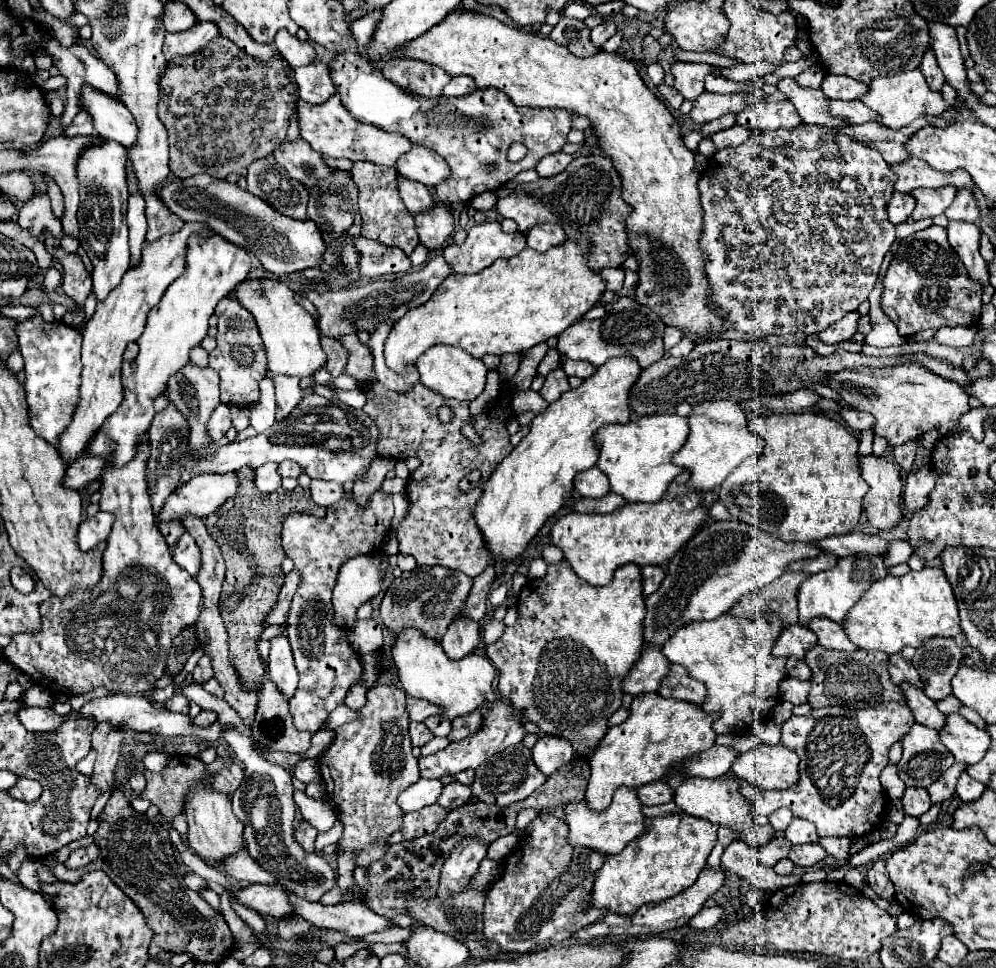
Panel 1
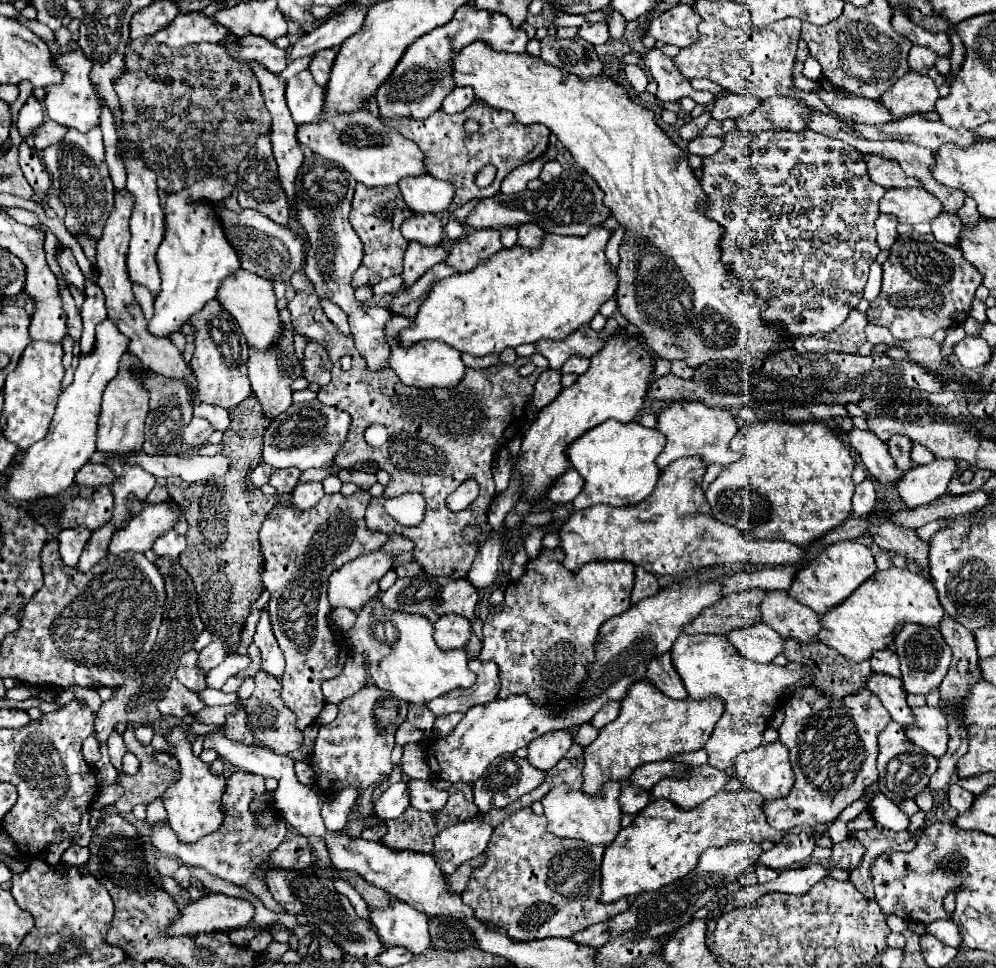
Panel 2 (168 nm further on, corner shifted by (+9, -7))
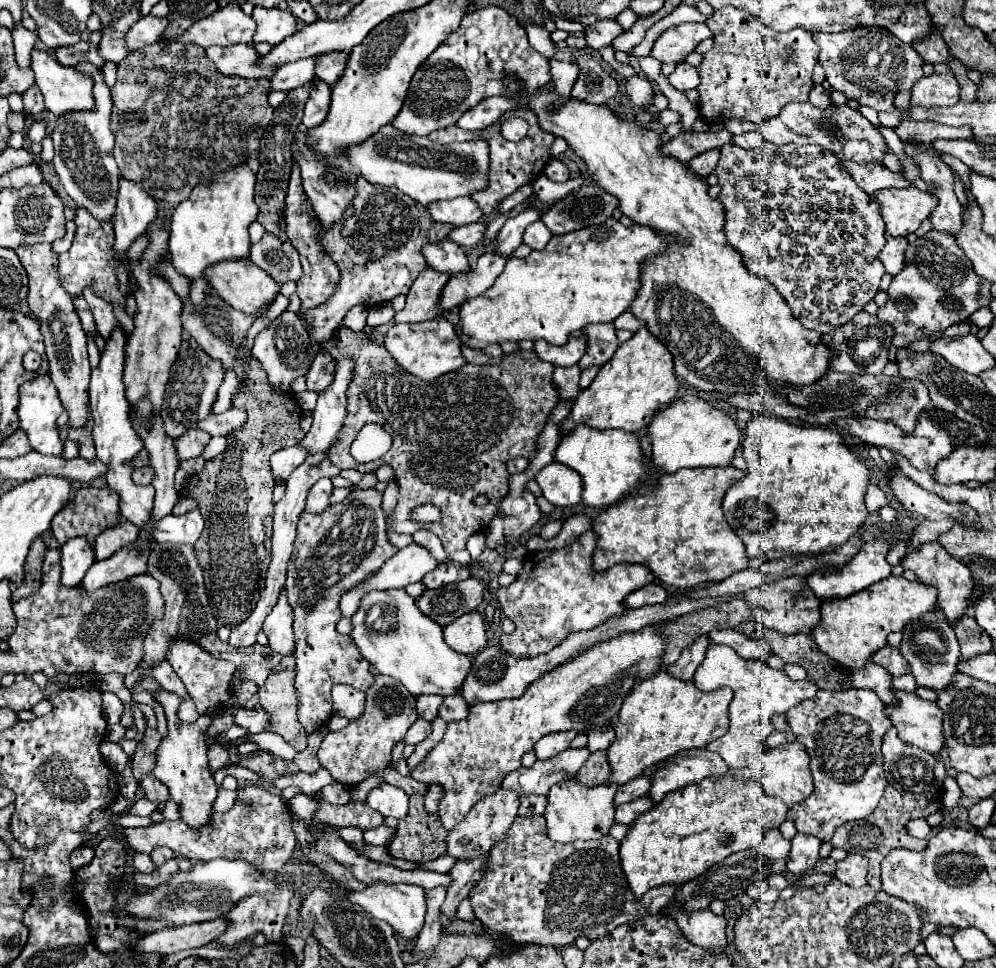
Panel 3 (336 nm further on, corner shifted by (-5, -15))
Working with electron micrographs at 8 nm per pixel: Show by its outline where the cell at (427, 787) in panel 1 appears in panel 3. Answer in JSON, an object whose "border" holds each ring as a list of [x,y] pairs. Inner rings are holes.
{"border":[[[380,784],[374,790],[368,792],[366,804],[380,812],[382,816],[392,816],[392,818],[404,818],[408,812],[408,794],[396,786]]]}

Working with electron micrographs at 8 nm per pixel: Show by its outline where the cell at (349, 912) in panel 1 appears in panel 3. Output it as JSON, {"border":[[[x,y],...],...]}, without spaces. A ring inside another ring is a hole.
{"border":[[[258,786],[240,788],[234,808],[224,814],[214,814],[212,824],[204,824],[204,828],[188,828],[184,820],[166,820],[146,828],[122,828],[122,834],[128,846],[138,852],[150,854],[154,846],[168,846],[174,854],[188,858],[190,862],[210,862],[216,858],[246,858],[262,872],[282,870],[282,866],[292,858],[292,852],[296,848],[292,816],[286,802],[276,792]]]}

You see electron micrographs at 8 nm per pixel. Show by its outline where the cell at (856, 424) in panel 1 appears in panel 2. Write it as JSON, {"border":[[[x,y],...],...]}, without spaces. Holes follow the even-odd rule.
{"border":[[[852,428],[848,432],[848,440],[850,440],[850,446],[860,454],[862,464],[866,466],[870,476],[874,476],[876,480],[880,480],[884,484],[888,484],[888,482],[896,484],[902,478],[902,474],[894,466],[892,456],[888,454],[888,444],[878,440],[878,436],[874,436],[874,432]]]}

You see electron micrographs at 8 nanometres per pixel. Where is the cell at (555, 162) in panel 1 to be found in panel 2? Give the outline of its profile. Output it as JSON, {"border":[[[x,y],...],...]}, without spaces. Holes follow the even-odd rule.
{"border":[[[552,160],[552,162],[546,162],[546,164],[544,164],[544,168],[542,168],[542,172],[540,172],[540,180],[542,180],[542,182],[550,182],[550,180],[558,178],[560,174],[562,174],[560,162]]]}

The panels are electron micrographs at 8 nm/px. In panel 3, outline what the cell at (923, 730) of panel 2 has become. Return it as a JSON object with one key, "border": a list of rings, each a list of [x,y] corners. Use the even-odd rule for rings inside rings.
{"border":[[[894,690],[896,704],[888,704],[886,712],[898,730],[900,740],[918,746],[926,752],[940,752],[944,748],[944,728],[940,708],[912,692]]]}

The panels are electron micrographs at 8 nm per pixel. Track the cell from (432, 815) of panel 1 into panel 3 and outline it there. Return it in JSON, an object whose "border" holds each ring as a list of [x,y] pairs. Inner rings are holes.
{"border":[[[410,796],[408,816],[398,820],[388,852],[400,860],[410,860],[416,864],[428,862],[438,858],[448,848],[446,836],[448,830],[440,824],[440,818],[424,810],[422,796]]]}

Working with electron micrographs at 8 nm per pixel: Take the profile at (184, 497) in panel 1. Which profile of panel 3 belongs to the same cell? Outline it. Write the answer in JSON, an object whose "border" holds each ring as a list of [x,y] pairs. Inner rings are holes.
{"border":[[[134,546],[130,548],[122,548],[118,550],[112,558],[108,560],[96,560],[86,576],[80,582],[80,588],[90,594],[98,588],[104,588],[108,584],[116,584],[122,580],[128,580],[136,574],[144,574],[146,572],[146,560],[148,560],[150,550],[146,550],[146,554],[138,554],[134,552]]]}

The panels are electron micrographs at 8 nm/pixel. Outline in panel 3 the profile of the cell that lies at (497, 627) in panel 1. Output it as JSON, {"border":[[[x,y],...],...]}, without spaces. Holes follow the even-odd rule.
{"border":[[[470,576],[468,580],[454,582],[438,590],[426,590],[416,600],[416,604],[428,618],[438,622],[440,626],[446,626],[458,616],[476,610],[484,600],[484,592],[486,584]]]}

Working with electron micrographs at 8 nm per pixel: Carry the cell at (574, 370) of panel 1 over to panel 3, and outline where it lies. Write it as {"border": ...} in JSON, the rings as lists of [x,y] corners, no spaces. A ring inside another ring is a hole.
{"border":[[[614,322],[588,324],[582,330],[588,336],[588,348],[586,348],[584,356],[580,358],[580,368],[588,368],[588,366],[594,366],[594,364],[596,366],[606,364],[612,358],[612,354],[616,352],[616,348],[618,348]]]}

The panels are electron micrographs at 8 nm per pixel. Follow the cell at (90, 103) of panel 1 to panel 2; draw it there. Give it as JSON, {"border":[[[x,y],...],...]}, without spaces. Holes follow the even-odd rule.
{"border":[[[80,50],[64,52],[64,54],[56,56],[56,62],[64,70],[64,82],[60,86],[48,86],[46,88],[48,116],[66,128],[76,128],[78,132],[88,132],[90,128],[100,124],[100,116],[102,116],[102,102],[100,102],[100,98],[98,98],[98,94],[92,88],[90,78],[88,78],[92,64]]]}

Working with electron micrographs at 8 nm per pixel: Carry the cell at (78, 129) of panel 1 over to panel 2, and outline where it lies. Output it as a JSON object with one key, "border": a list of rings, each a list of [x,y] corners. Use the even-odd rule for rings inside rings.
{"border":[[[52,120],[44,122],[36,134],[34,134],[34,150],[44,150],[50,144],[58,144],[58,140],[62,140],[62,136],[66,134],[66,128],[60,124],[54,124]]]}

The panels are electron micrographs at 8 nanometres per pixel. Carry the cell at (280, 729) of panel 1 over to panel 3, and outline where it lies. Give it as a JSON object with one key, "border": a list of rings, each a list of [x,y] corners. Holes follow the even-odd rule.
{"border":[[[278,670],[266,678],[266,682],[260,686],[260,706],[270,714],[272,732],[280,734],[294,750],[306,748],[306,732],[300,726],[296,718],[296,688],[294,688],[294,670]]]}

